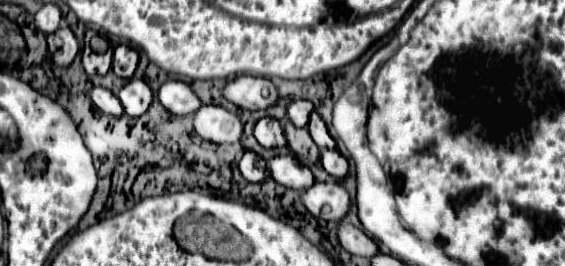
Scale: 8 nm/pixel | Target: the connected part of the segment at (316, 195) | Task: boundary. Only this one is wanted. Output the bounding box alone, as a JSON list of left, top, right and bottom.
[302,182,350,222]

